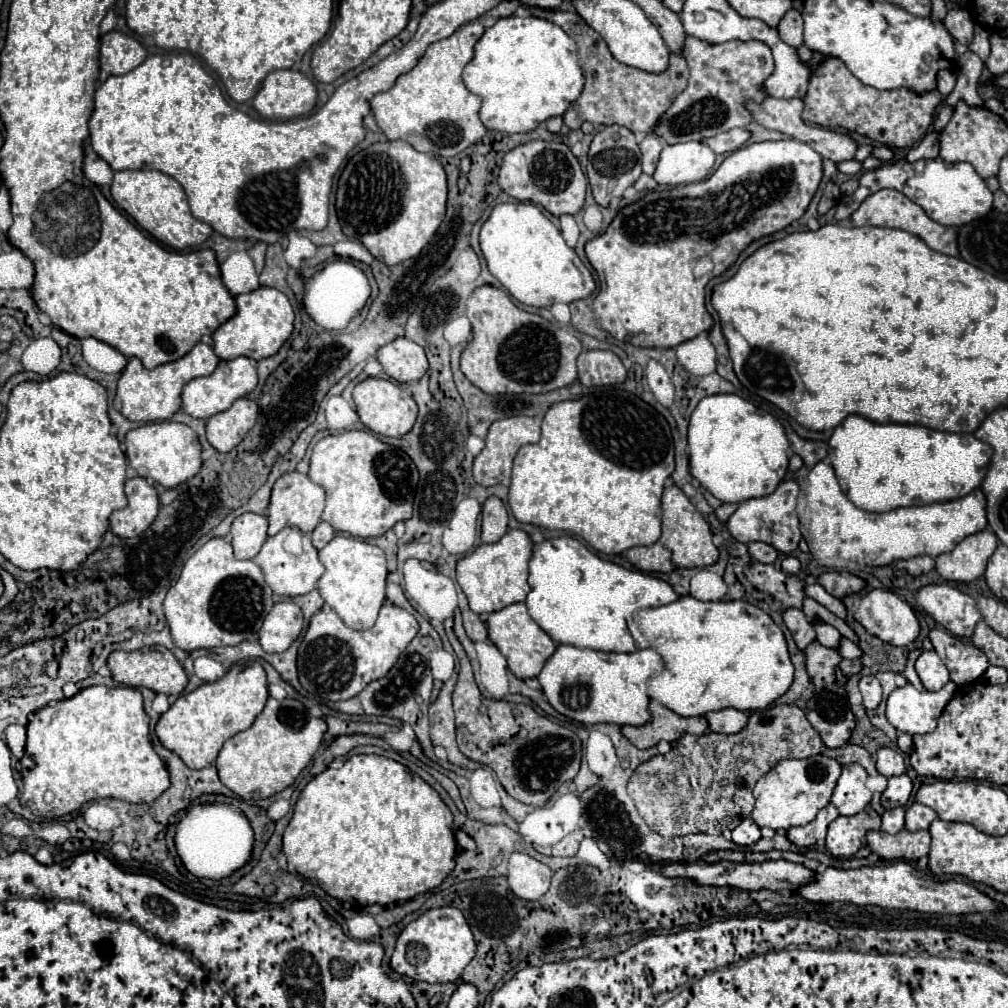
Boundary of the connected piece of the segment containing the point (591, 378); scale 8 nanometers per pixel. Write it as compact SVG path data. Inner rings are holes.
M582 351L576 365L582 385L616 385L626 379L626 369L612 351Z

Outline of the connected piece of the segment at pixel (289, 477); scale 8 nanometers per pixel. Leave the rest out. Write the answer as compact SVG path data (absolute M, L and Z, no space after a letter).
M284 473L276 479L270 495L270 505L268 505L268 535L278 533L284 527L298 527L302 533L312 533L314 527L320 523L320 515L324 511L324 489L310 481L308 475L304 473Z

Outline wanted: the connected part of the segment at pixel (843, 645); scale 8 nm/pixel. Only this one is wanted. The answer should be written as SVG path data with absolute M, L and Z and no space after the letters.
M846 637L840 639L840 647L838 647L836 651L838 651L842 657L846 657L846 659L860 659L860 655L862 655L860 647L858 647L856 643L852 643L850 639L846 639Z

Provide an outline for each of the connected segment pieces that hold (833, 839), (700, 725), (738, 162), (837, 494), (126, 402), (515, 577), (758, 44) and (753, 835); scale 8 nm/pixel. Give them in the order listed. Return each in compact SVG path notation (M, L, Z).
M868 805L852 817L838 817L828 825L826 847L834 857L852 857L864 843L864 835L880 829L880 815Z
M650 701L648 709L650 709L652 719L646 725L640 725L640 727L624 725L622 727L622 735L628 737L640 749L654 747L660 739L674 743L684 733L702 735L708 729L704 717L682 717L682 715L676 715L674 711L658 705L656 701Z
M798 139L750 143L726 157L704 181L680 185L666 191L648 191L642 199L622 207L608 229L590 239L584 247L590 265L596 269L600 291L592 301L596 321L620 341L638 347L676 347L682 341L712 327L704 305L706 283L722 275L752 241L788 227L800 219L812 201L822 179L822 157L808 143Z
M822 461L816 463L806 481L808 485L800 491L796 505L802 537L813 558L821 566L835 571L841 571L841 563L847 561L882 567L892 561L918 555L936 557L940 553L950 553L962 537L986 529L986 497L980 489L952 501L898 507L886 513L868 513L858 509L842 493L832 465Z
M196 343L188 355L184 355L178 361L158 365L156 369L146 369L136 357L128 359L126 369L122 371L118 379L118 391L116 395L122 401L120 413L138 423L152 423L152 421L164 421L170 419L178 409L180 409L180 395L182 387L194 379L194 377L204 377L210 375L218 367L220 359L214 355L214 349L206 343Z
M510 529L496 543L482 543L472 553L464 555L456 563L456 581L468 597L468 605L474 613L492 613L506 605L526 599L526 569L530 561L532 539L522 529Z
M686 35L682 55L690 67L688 87L676 97L672 107L662 115L656 133L666 139L666 143L686 143L700 141L704 137L714 137L722 131L734 127L746 127L752 123L752 115L746 109L748 101L762 103L768 93L764 81L774 71L772 51L762 41L740 41L732 39L720 45L710 45L696 37Z
M744 819L734 831L732 841L736 845L754 845L760 839L760 827L752 819Z

